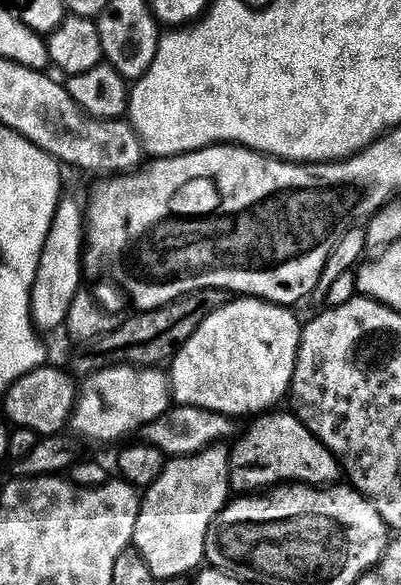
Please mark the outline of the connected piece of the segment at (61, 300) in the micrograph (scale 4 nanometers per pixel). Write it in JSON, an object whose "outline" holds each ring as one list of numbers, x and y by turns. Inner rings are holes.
{"outline":[[76,196,63,197,56,209,54,220,39,260,35,286,32,289,32,321,43,333,60,329,66,324,74,298,82,291,82,276,86,274,84,251,87,241,85,203]]}

